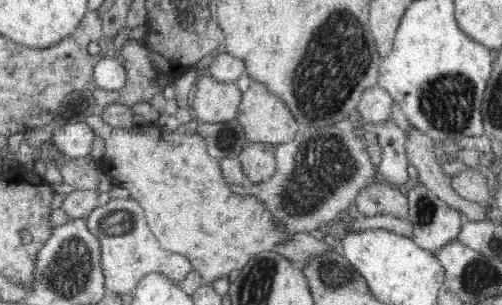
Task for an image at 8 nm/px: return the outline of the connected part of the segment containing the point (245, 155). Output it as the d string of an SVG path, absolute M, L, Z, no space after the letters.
M249 143L237 154L248 184L259 184L276 174L274 147L271 143Z

